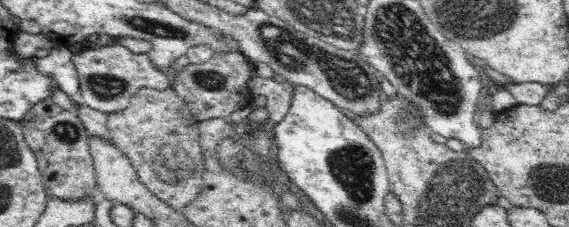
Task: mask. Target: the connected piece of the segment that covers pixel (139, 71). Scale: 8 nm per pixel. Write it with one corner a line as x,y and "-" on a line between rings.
120,44
83,49
72,54
72,62
80,81
77,99
86,106
106,114
123,111
129,107
132,95
141,89
162,91
169,85
168,76
155,66
149,54
137,55

